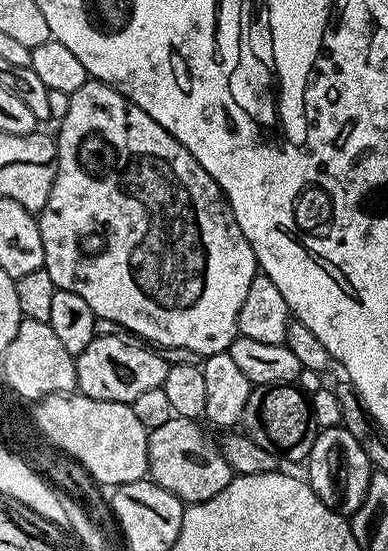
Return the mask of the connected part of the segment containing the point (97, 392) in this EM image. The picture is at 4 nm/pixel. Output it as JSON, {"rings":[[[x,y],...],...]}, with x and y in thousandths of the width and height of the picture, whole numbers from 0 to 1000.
{"rings":[[[317,606],[253,610],[232,619],[232,626],[222,626],[222,633],[211,633],[206,644],[193,646],[196,699],[204,715],[242,721],[253,728],[335,735],[345,721],[356,721],[356,713],[376,713],[376,706],[423,701],[436,662],[423,653],[420,642],[369,621],[325,613],[330,612]]]}

